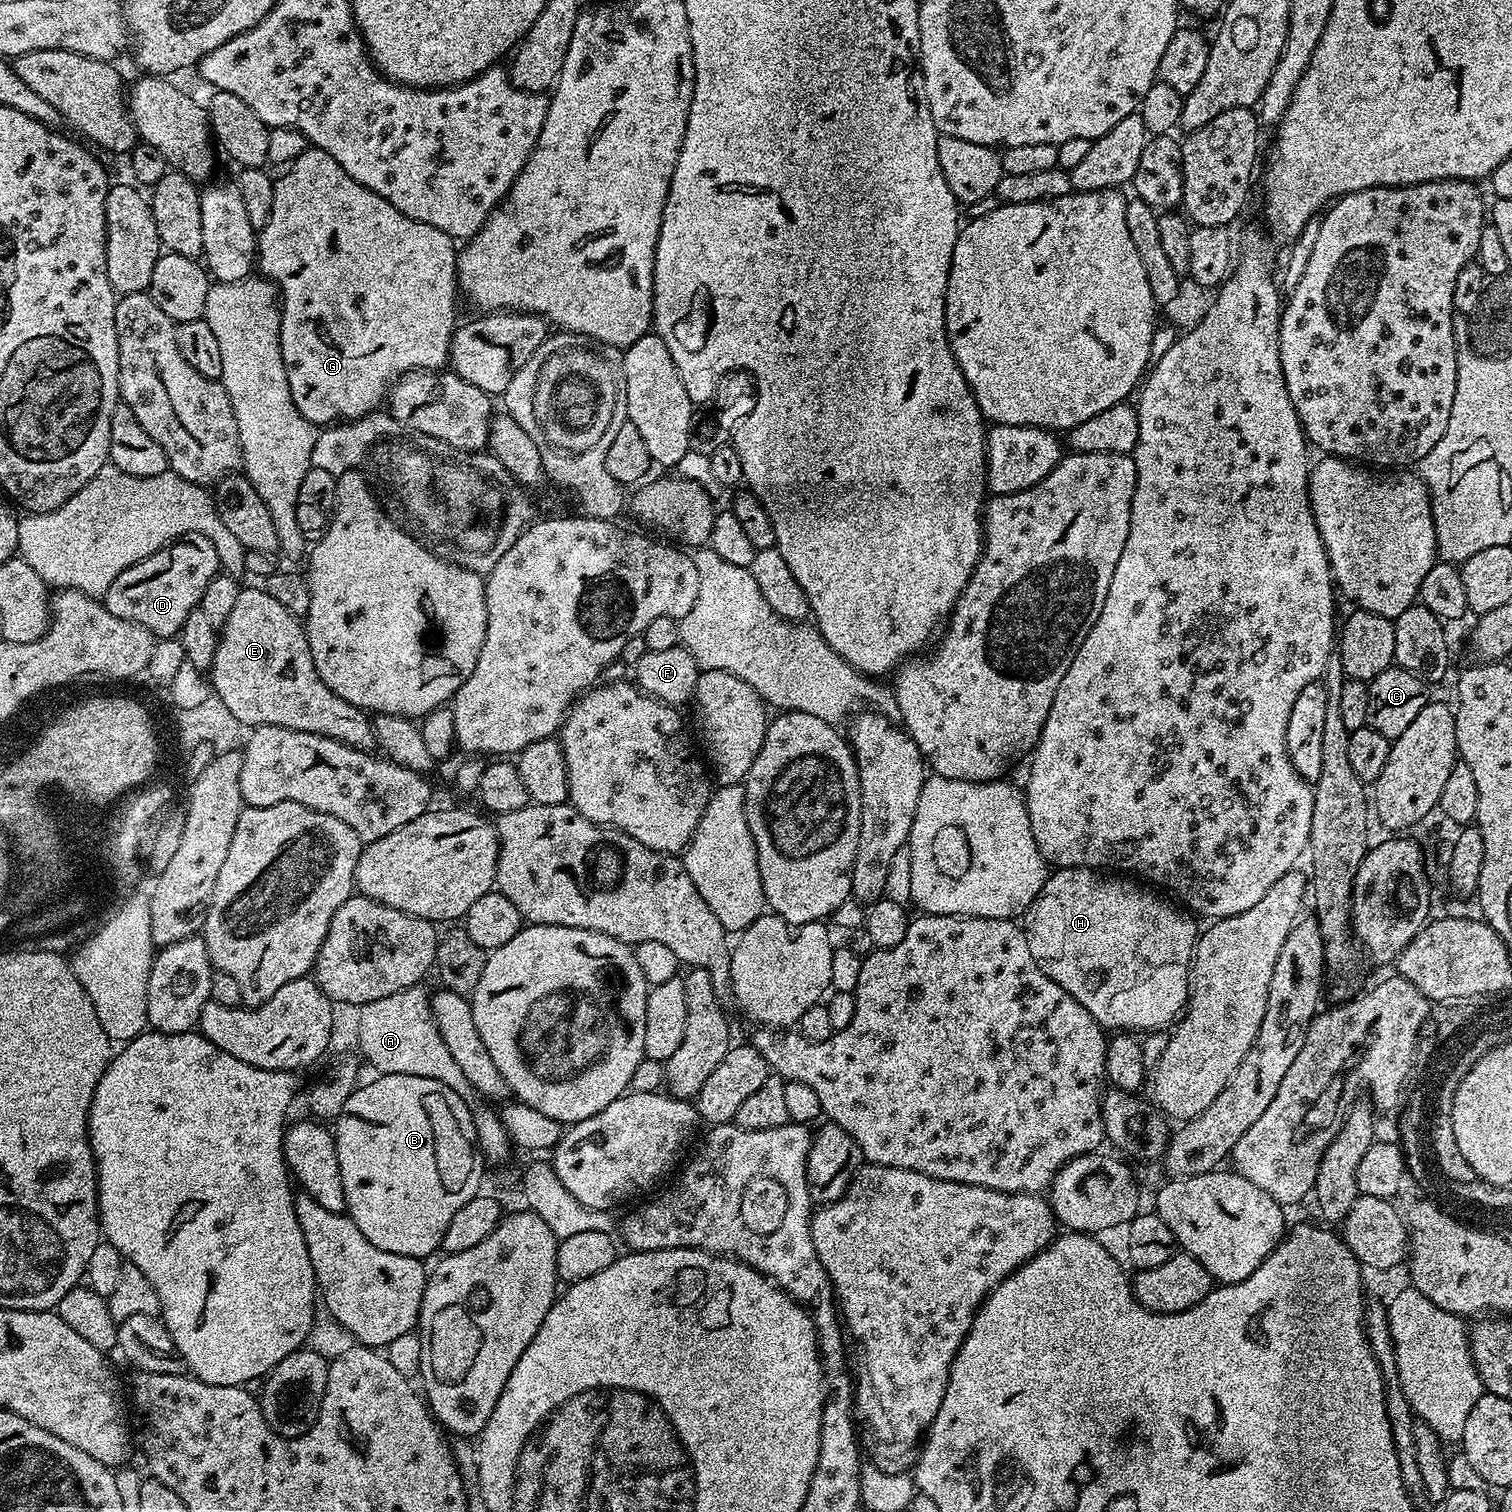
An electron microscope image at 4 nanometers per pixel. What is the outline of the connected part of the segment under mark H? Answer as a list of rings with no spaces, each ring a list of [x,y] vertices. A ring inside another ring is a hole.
[[[1056,868],[1049,875],[1044,882],[1044,888],[1040,892],[1040,897],[1029,906],[1028,911],[1022,917],[1022,927],[1026,934],[1026,942],[1030,942],[1030,954],[1034,954],[1034,962],[1038,962],[1040,969],[1054,982],[1058,982],[1058,986],[1062,986],[1062,990],[1066,990],[1066,994],[1073,996],[1105,1029],[1135,1030],[1140,1034],[1148,1034],[1153,1030],[1167,1029],[1169,1027],[1167,1024],[1172,1019],[1175,1021],[1185,1011],[1188,1003],[1190,969],[1194,963],[1194,953],[1198,939],[1198,927],[1196,928],[1195,924],[1197,921],[1187,911],[1184,911],[1185,913],[1179,912],[1171,904],[1171,902],[1173,903],[1171,899],[1168,899],[1168,901],[1163,900],[1160,896],[1155,896],[1152,893],[1155,891],[1151,887],[1145,886],[1135,879],[1116,878],[1120,880],[1107,880],[1104,876],[1107,875],[1090,868]]]

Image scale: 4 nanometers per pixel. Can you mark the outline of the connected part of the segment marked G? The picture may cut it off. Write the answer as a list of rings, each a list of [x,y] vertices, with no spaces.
[[[308,147],[293,164],[287,165],[285,172],[288,172],[285,176],[275,177],[274,210],[270,210],[266,226],[259,229],[256,250],[259,271],[278,286],[279,295],[282,297],[280,349],[290,394],[302,418],[306,418],[314,425],[331,426],[337,421],[357,420],[368,412],[377,411],[385,403],[390,385],[405,372],[440,370],[449,363],[450,342],[458,327],[458,319],[456,320],[458,244],[442,230],[426,226],[426,222],[410,219],[394,206],[390,206],[390,202],[386,202],[386,198],[382,198],[374,190],[354,182],[354,178],[350,178],[350,174],[346,174],[346,170],[342,170],[342,166],[338,166],[338,162],[334,162],[334,158],[326,154],[326,150]]]

